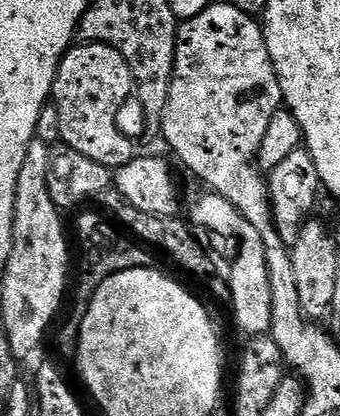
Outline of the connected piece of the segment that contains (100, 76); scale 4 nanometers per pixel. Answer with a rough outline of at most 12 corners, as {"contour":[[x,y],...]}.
{"contour":[[112,46],[58,64],[61,143],[111,170],[136,149],[118,125],[134,92]]}

